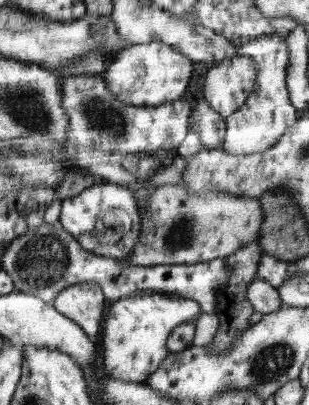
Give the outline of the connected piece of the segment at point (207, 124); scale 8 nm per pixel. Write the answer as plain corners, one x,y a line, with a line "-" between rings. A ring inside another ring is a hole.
198,99
193,118
202,147
210,150
222,149
226,133
225,117
212,109
205,99

